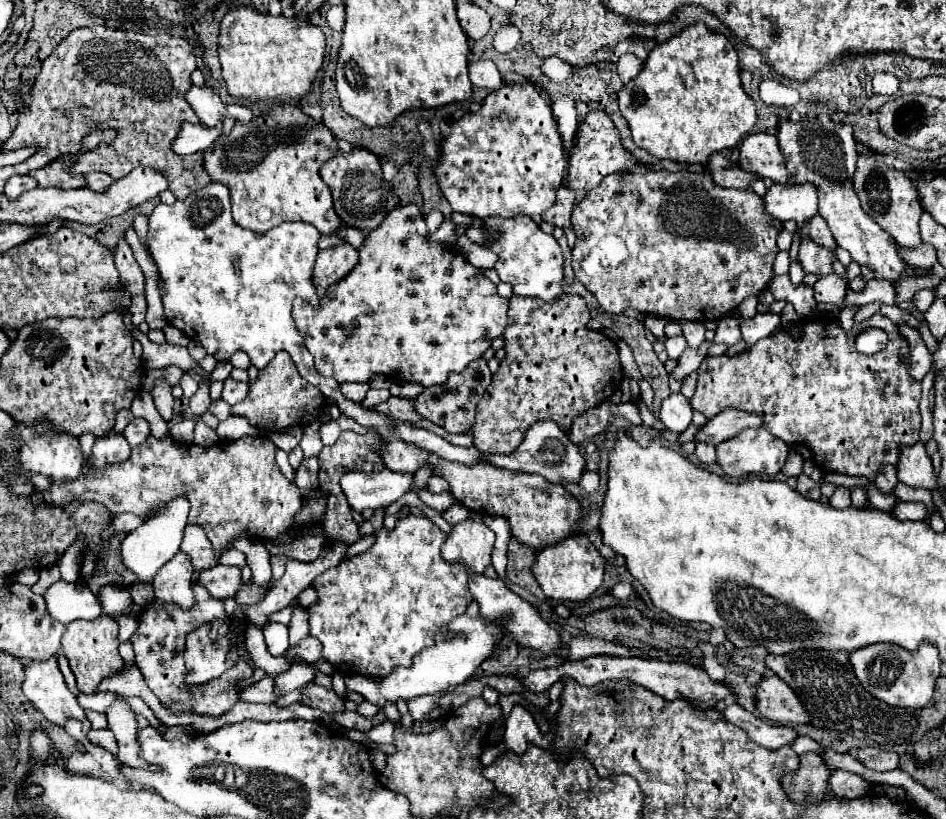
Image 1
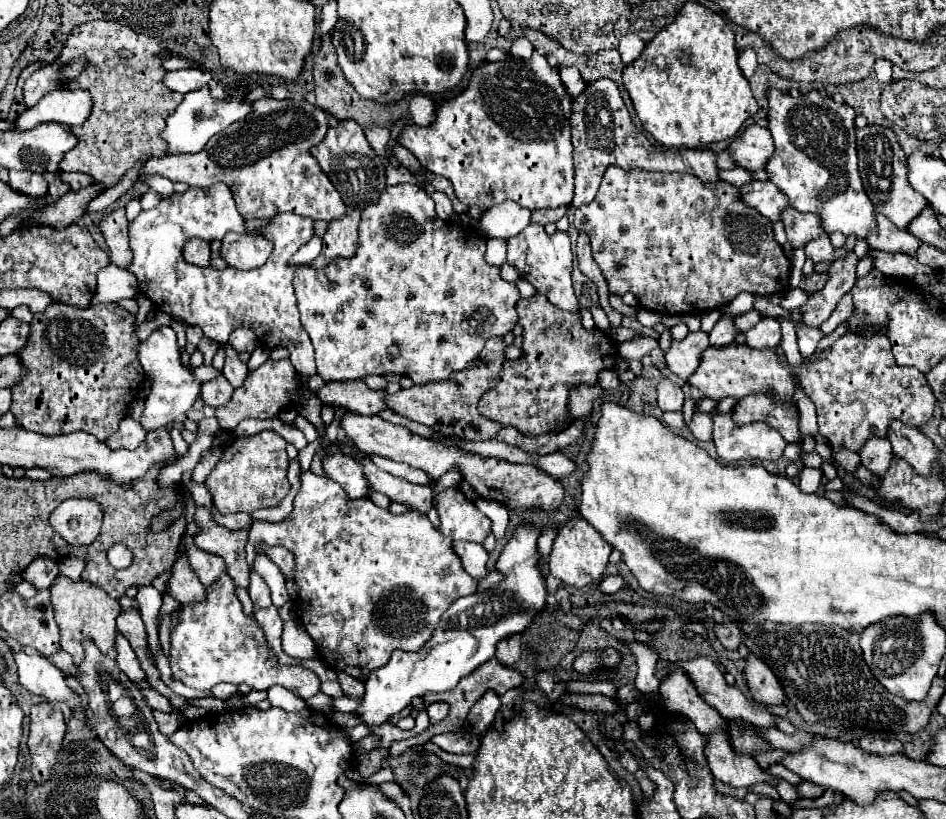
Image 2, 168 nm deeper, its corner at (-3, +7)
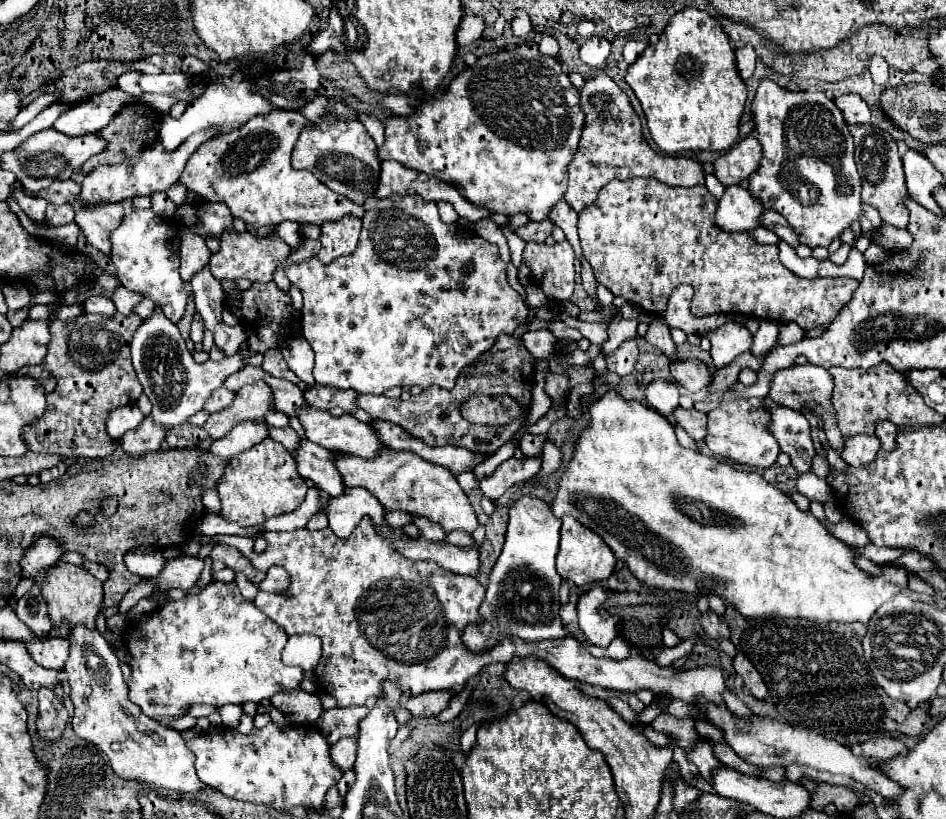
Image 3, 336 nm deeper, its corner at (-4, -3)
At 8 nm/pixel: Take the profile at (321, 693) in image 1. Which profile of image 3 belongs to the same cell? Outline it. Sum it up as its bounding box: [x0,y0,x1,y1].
[126,582,302,726]

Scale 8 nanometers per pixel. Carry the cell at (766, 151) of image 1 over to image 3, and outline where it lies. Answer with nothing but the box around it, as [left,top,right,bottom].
[714,134,762,186]

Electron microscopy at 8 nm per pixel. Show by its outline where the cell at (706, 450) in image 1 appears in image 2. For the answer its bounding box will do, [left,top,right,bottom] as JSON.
[691,412,713,444]

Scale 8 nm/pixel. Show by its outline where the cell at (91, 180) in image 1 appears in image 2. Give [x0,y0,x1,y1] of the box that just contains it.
[61,172,95,190]

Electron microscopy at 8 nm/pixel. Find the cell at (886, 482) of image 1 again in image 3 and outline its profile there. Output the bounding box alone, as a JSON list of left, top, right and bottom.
[842,434,880,468]

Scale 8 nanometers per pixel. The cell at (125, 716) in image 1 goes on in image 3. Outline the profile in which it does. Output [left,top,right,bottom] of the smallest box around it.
[64,624,204,792]

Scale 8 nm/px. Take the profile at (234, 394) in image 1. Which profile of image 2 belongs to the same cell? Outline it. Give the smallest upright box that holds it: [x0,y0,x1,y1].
[223,344,247,388]

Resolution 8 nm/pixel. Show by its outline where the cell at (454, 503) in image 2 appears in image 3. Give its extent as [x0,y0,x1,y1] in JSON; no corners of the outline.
[334,448,478,532]

